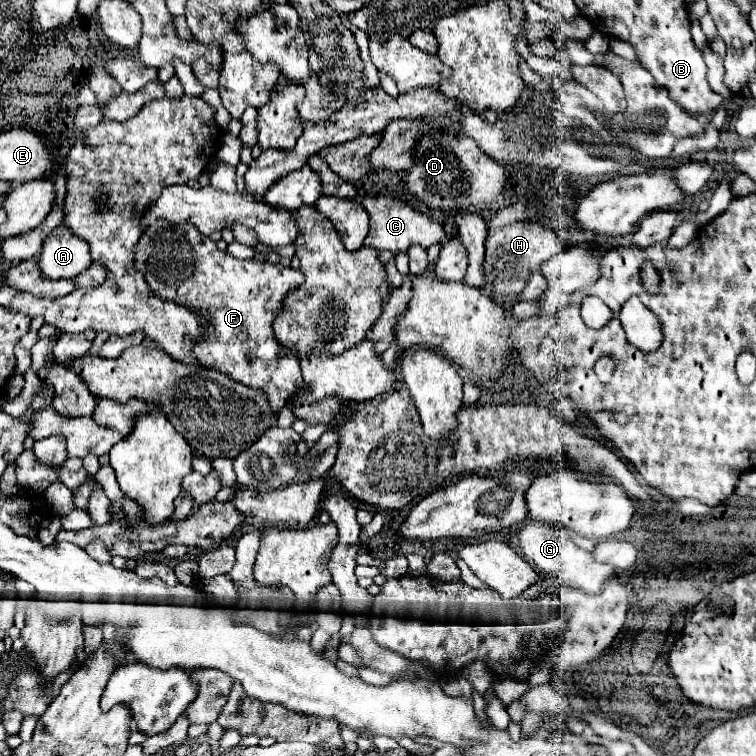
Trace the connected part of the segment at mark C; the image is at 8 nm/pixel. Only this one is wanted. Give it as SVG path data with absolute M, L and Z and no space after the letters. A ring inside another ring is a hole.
M363 197L363 207L369 213L369 235L365 239L367 247L375 247L375 249L387 249L393 253L399 251L407 251L411 245L421 245L423 249L427 249L429 245L441 243L445 237L445 231L439 223L431 221L425 213L411 209L405 201L395 199L395 197Z

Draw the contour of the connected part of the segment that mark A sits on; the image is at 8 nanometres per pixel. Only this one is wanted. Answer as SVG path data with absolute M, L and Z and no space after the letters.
M61 225L57 227L57 231L43 239L43 247L37 255L37 261L43 277L69 279L85 271L93 259L89 255L89 245Z

